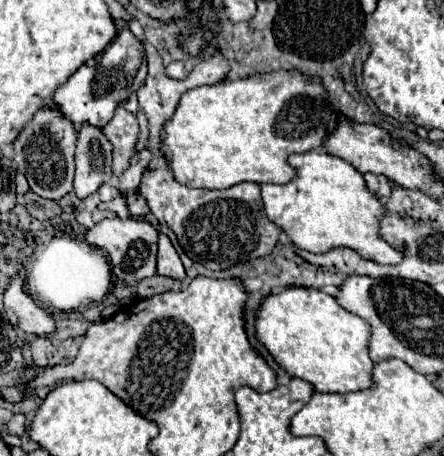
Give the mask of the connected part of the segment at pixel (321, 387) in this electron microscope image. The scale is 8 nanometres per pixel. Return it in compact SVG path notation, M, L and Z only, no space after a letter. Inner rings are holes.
M290 288L280 294L270 294L258 314L256 314L258 340L268 348L268 352L278 360L278 364L296 378L310 382L316 392L358 392L374 386L372 368L374 362L368 356L370 326L360 316L344 310L336 298L316 290L316 288Z

